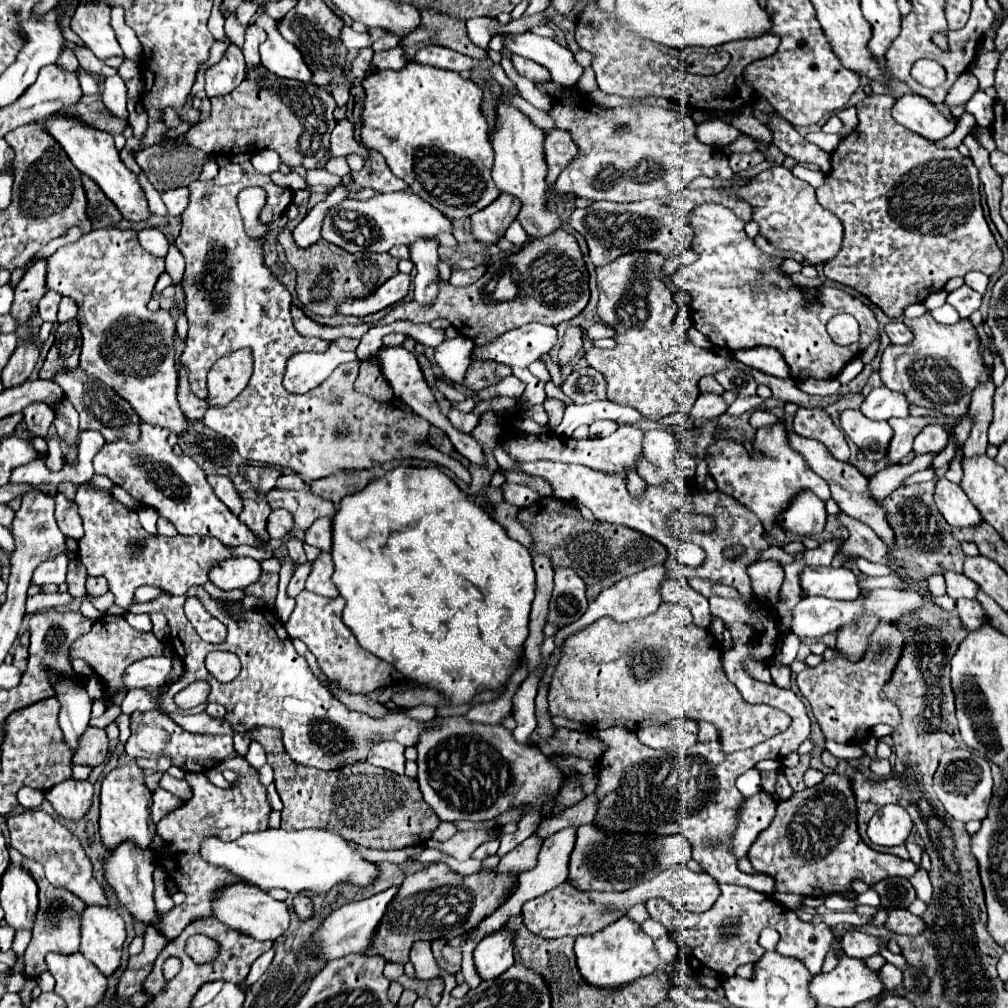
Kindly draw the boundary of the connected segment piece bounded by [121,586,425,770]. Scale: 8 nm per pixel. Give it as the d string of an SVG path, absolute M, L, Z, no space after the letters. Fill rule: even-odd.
M191 586L187 596L197 596L205 604L205 608L227 626L229 630L227 640L223 644L207 644L199 638L199 634L195 632L195 628L183 614L185 596L173 596L173 594L163 592L151 602L145 602L145 604L135 602L131 606L131 613L161 612L165 614L169 628L171 628L169 642L175 648L175 654L185 662L185 674L177 682L169 684L169 688L163 690L163 694L159 696L151 696L147 690L129 690L121 704L121 710L125 714L131 714L135 710L147 712L155 708L167 714L199 714L205 710L205 704L199 704L191 710L181 710L175 706L173 696L179 690L183 690L187 684L191 684L193 680L207 680L211 684L211 694L207 702L219 702L225 706L227 710L225 718L233 724L235 732L249 732L255 726L277 728L281 730L281 740L289 756L295 762L305 764L305 766L315 766L321 770L335 770L347 764L363 762L367 758L367 750L371 742L375 740L395 740L403 746L415 746L419 734L425 728L423 722L415 722L393 710L383 720L373 720L373 718L367 718L365 714L351 712L345 704L333 698L333 694L325 686L321 686L321 682L313 676L307 660L295 652L283 622L279 626L277 616L269 608L245 610L241 602L233 602L235 612L237 612L237 618L233 618L231 614L223 612L223 602L211 598L199 586ZM219 648L237 654L241 660L241 674L227 684L217 682L203 664L207 652L219 650Z

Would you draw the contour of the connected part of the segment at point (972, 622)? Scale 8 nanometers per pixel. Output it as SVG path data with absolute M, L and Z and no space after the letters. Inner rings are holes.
M961 598L956 601L955 608L959 612L959 620L961 620L961 626L965 630L975 630L983 618L985 618L985 612L978 600L969 600Z

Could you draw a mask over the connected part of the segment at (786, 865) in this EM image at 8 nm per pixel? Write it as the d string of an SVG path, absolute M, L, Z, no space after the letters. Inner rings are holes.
M829 772L825 774L821 784L795 792L789 800L777 802L777 816L775 822L749 848L749 860L757 872L769 874L775 878L775 892L793 892L799 896L829 896L839 894L851 888L853 878L861 878L865 884L875 884L887 876L903 876L911 878L917 872L917 866L911 860L901 860L893 854L875 852L869 848L859 832L857 832L857 806L855 806L855 792L851 786L851 778L845 774Z

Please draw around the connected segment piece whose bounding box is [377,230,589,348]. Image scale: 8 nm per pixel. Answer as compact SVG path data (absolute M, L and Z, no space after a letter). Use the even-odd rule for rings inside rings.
M555 230L547 236L529 240L519 252L495 260L491 266L487 266L487 272L475 284L467 288L455 288L451 284L441 282L439 296L433 306L417 306L417 302L399 304L377 324L391 324L401 318L409 318L413 322L431 322L433 316L445 316L461 336L473 340L475 348L479 348L499 338L499 334L505 334L529 322L543 322L549 326L557 326L565 320L571 320L589 302L587 280L589 274L581 250L577 246L577 240L565 230ZM503 276L511 276L513 284L519 290L513 300L495 302L493 292Z

